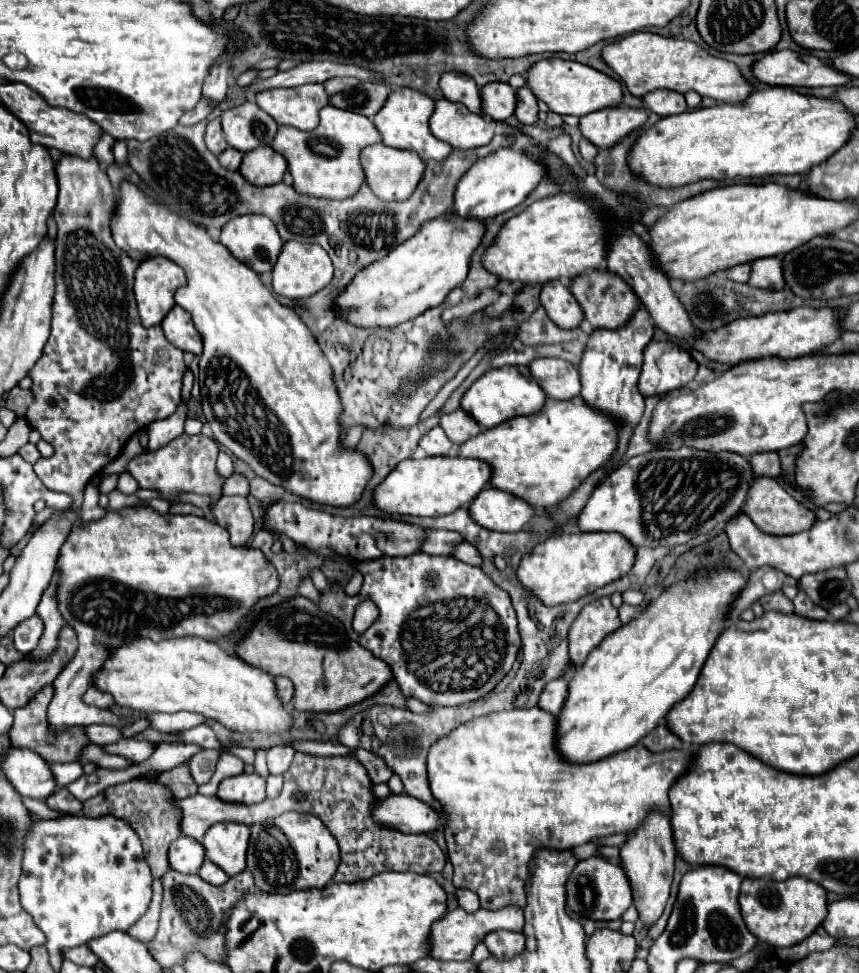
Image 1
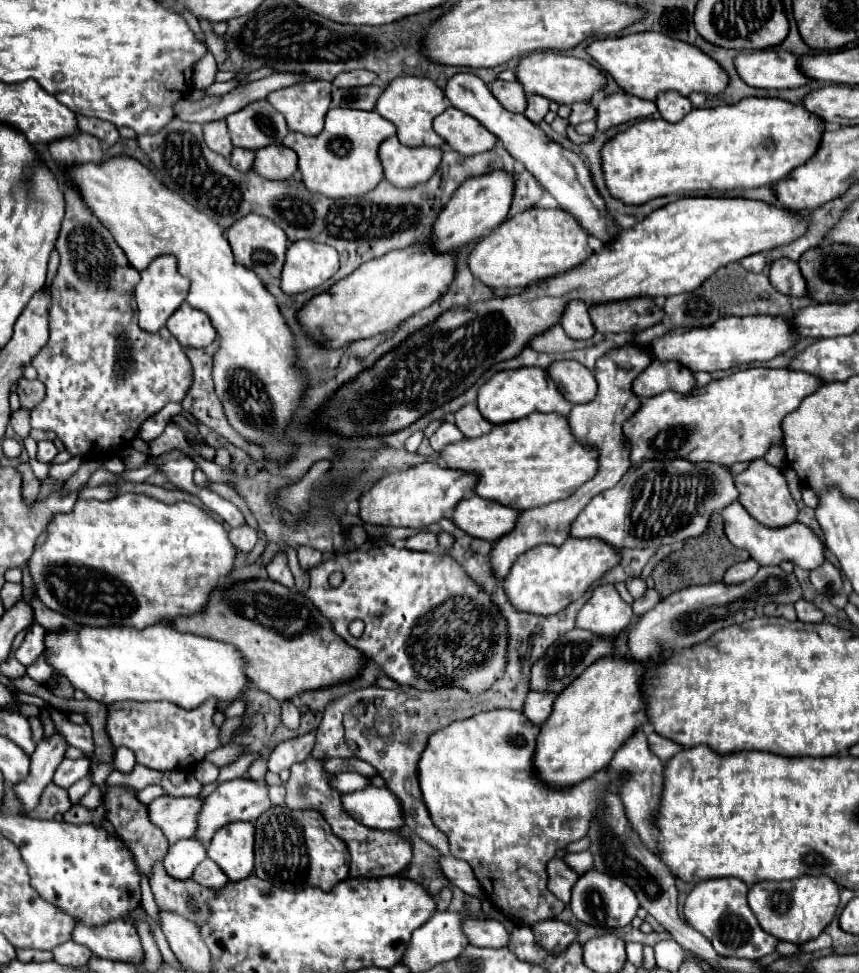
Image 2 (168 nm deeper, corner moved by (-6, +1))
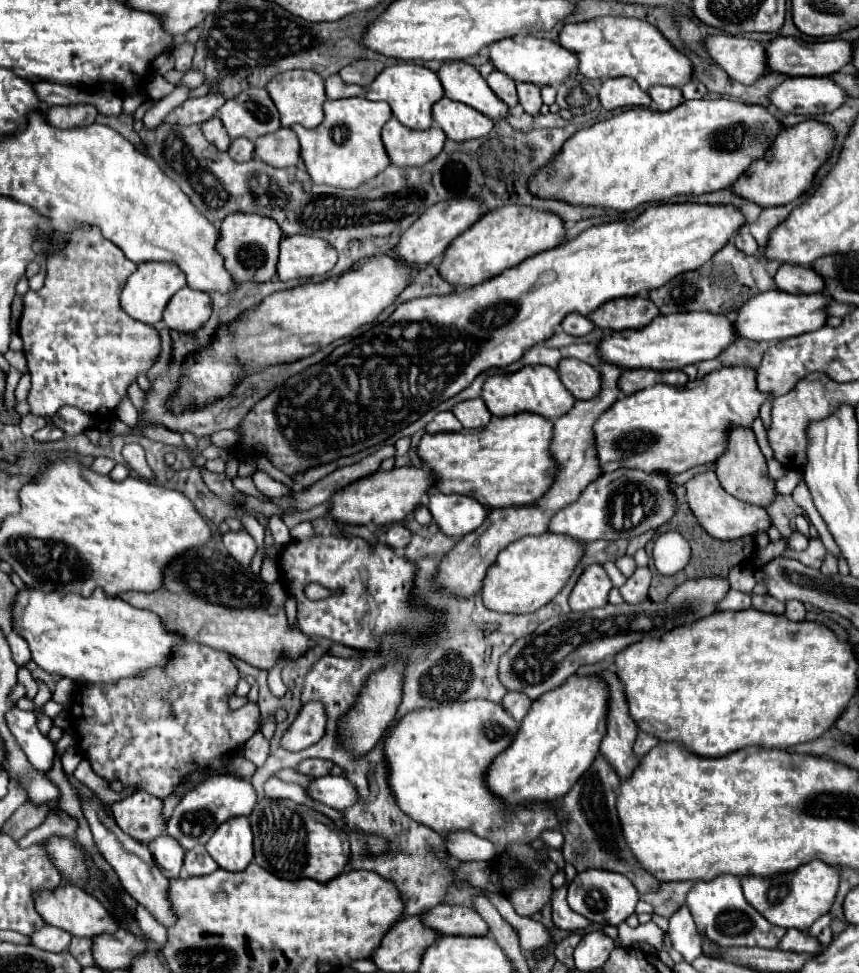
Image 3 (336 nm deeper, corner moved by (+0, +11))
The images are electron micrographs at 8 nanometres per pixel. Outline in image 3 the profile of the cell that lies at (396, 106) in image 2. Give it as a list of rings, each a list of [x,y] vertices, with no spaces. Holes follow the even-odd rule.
[[[396,63],[386,67],[366,89],[366,99],[386,101],[394,117],[410,129],[428,129],[432,125],[432,105],[442,97],[444,89],[438,75],[432,69],[416,63]]]

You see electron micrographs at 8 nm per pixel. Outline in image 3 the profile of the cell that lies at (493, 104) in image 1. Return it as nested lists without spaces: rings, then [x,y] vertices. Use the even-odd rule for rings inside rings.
[[[492,71],[492,73],[486,77],[486,81],[488,81],[488,87],[496,93],[496,97],[502,99],[502,101],[508,105],[508,109],[514,109],[514,107],[518,105],[516,85],[514,85],[514,81],[512,81],[508,75],[504,75],[504,73],[500,73],[500,71]]]

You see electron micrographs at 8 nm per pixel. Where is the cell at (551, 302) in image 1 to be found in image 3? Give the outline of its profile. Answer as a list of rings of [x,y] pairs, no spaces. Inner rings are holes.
[[[570,313],[570,315],[562,321],[562,325],[560,325],[560,327],[562,327],[568,335],[580,337],[580,335],[590,333],[590,331],[594,329],[594,323],[592,323],[588,317],[580,315],[580,313]]]

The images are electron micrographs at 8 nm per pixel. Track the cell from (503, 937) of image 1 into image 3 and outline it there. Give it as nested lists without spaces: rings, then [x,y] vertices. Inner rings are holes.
[[[436,905],[424,911],[422,923],[442,935],[486,935],[488,925],[486,921],[474,911],[466,907],[454,907],[454,905]]]

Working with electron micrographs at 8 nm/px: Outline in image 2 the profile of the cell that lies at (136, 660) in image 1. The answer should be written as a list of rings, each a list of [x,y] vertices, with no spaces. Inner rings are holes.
[[[152,625],[146,629],[82,627],[80,631],[66,629],[66,633],[50,631],[46,633],[46,651],[48,661],[56,673],[64,675],[74,685],[74,689],[84,691],[90,699],[96,699],[104,705],[118,701],[170,701],[182,709],[194,709],[208,699],[234,703],[248,689],[246,659],[240,651],[236,651],[236,647],[194,633],[180,633],[170,625]]]

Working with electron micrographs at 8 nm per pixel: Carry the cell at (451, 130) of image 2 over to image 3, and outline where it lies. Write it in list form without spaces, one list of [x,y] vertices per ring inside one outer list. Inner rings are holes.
[[[442,97],[438,103],[434,103],[432,117],[452,141],[478,139],[490,133],[490,129],[494,127],[494,121],[490,117],[448,97]]]

